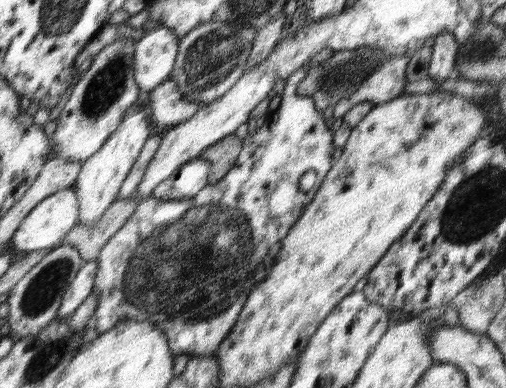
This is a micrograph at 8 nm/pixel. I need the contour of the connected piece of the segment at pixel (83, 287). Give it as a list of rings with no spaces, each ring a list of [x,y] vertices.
[[[96,260],[86,262],[77,276],[73,278],[73,282],[66,289],[64,300],[61,302],[61,310],[57,314],[58,319],[70,318],[84,300],[91,295],[98,265]]]

